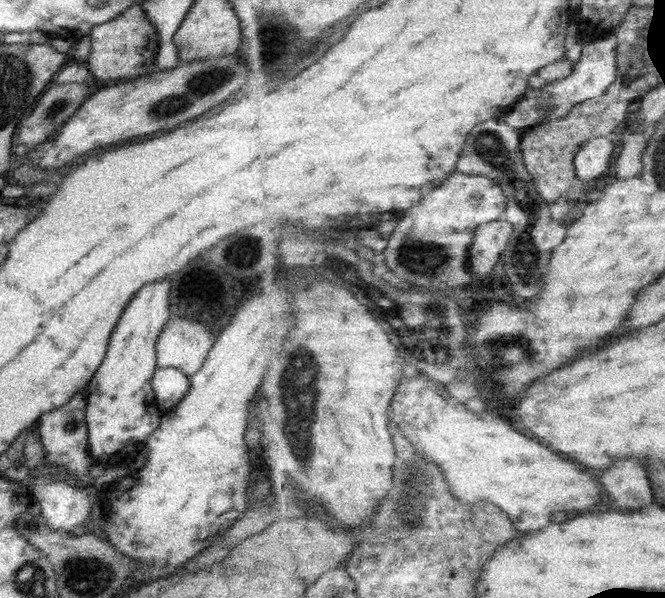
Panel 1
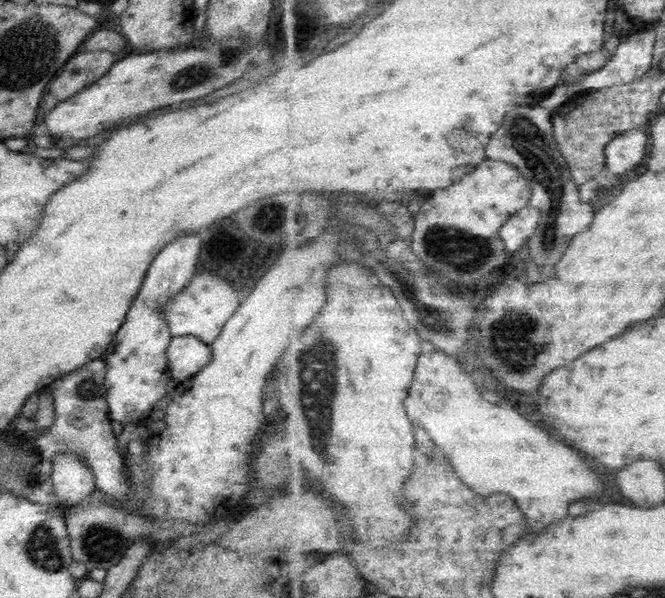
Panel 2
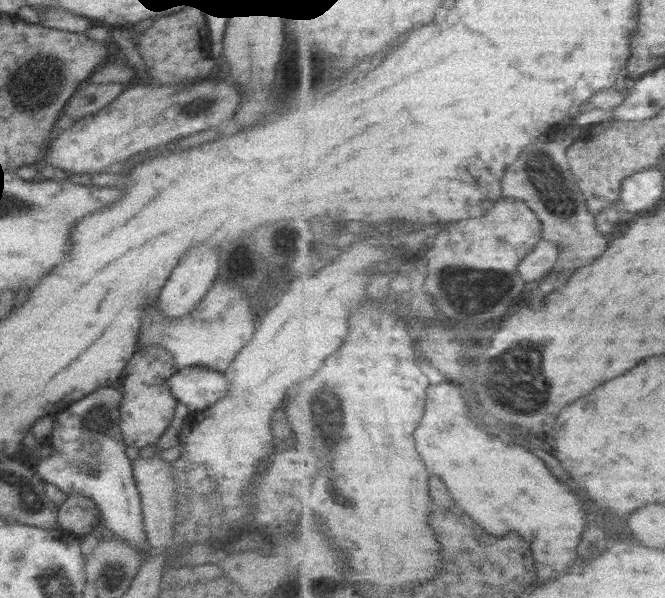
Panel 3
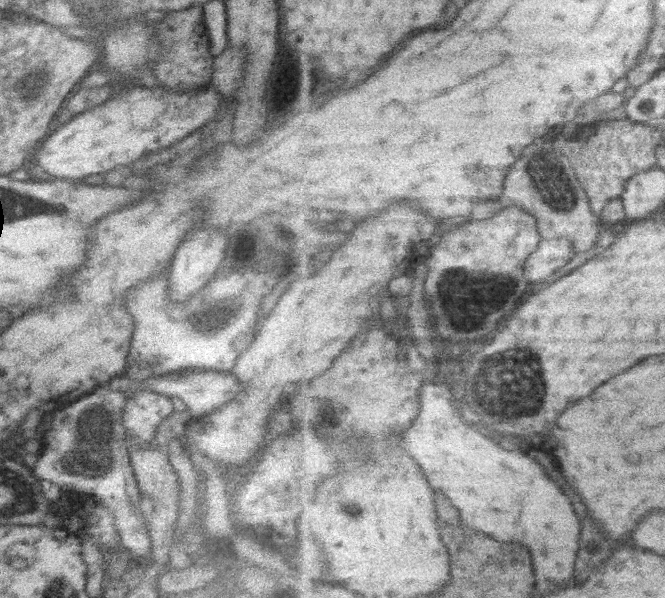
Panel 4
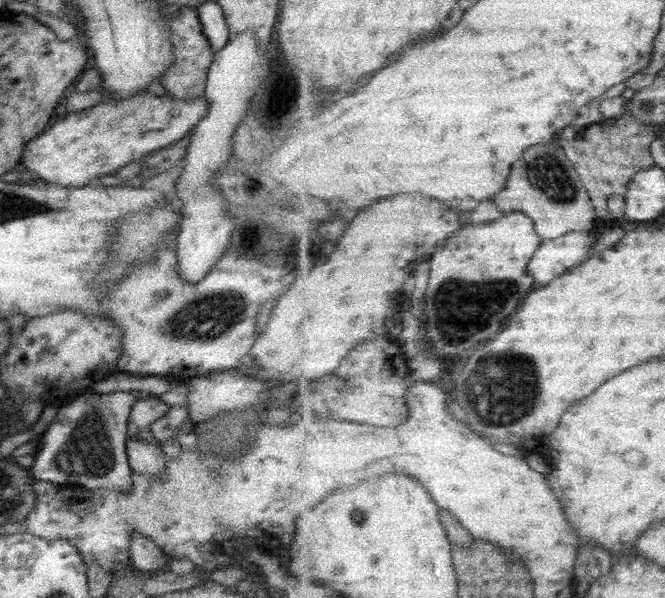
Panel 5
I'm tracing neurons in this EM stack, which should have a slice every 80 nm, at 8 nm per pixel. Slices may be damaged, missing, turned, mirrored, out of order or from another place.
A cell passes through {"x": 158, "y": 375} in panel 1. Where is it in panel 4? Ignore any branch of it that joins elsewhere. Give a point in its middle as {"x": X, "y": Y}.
{"x": 202, "y": 392}

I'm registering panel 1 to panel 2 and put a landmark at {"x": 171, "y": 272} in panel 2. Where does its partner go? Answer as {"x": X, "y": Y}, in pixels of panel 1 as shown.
{"x": 148, "y": 305}

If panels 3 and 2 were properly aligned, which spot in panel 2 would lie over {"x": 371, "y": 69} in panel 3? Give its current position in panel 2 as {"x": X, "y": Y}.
{"x": 356, "y": 38}

